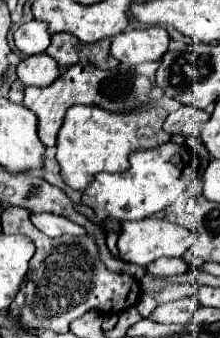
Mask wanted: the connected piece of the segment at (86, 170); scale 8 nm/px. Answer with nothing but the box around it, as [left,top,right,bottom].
[56,101,170,189]

